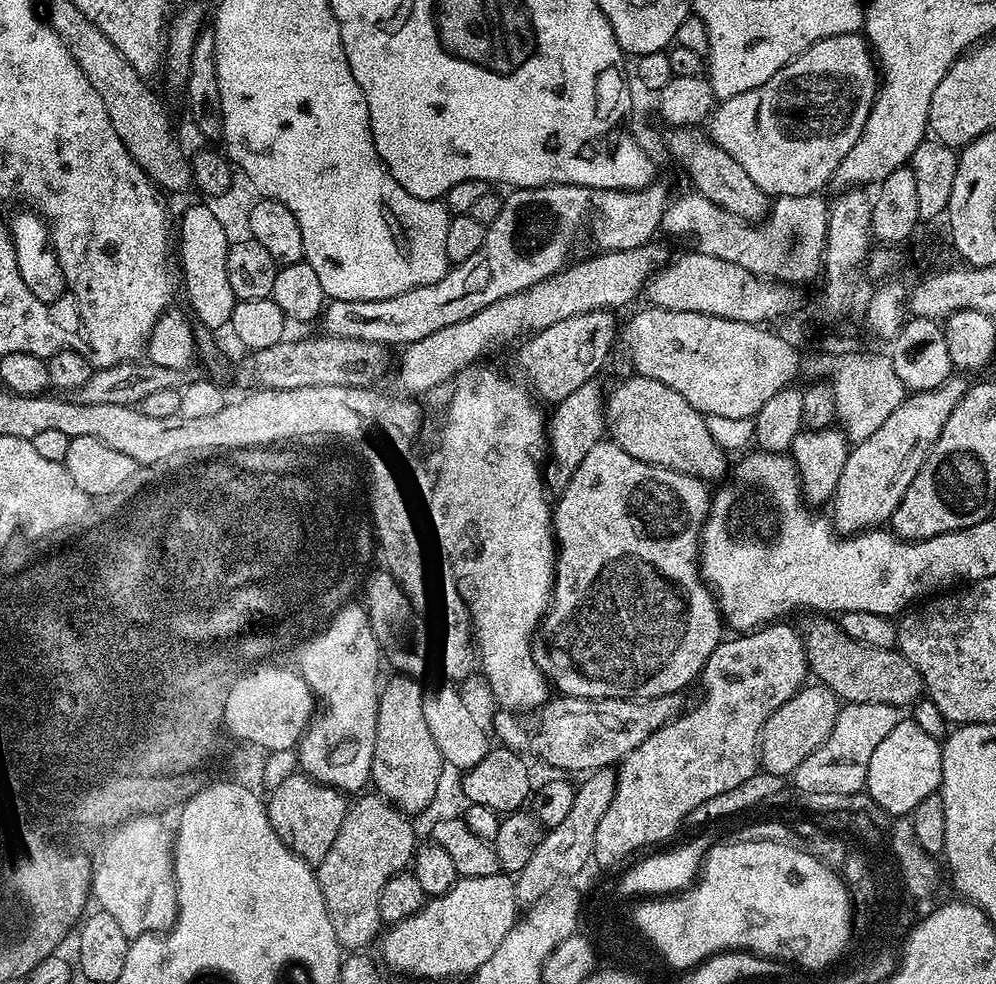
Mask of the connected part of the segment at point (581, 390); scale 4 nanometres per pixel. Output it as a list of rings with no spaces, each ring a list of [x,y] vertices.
[[[596,380],[586,382],[570,394],[570,398],[562,398],[560,403],[551,409],[550,419],[546,424],[546,444],[550,449],[552,465],[546,468],[546,484],[549,489],[563,490],[570,482],[574,470],[582,466],[582,458],[590,454],[597,442],[605,439],[605,389],[599,388]]]

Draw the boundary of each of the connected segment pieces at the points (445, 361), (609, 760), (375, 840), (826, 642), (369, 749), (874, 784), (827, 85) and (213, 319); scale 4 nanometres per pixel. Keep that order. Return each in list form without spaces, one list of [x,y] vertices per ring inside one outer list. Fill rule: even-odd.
[[[649,242],[643,244],[642,246],[638,246],[634,250],[618,250],[617,252],[600,252],[599,254],[595,254],[596,256],[592,256],[589,260],[584,260],[581,264],[573,263],[571,266],[565,266],[560,269],[559,272],[554,273],[552,276],[546,277],[542,282],[538,282],[534,286],[530,286],[526,290],[522,290],[518,294],[514,294],[513,296],[507,296],[506,298],[502,298],[498,302],[494,302],[490,306],[486,306],[482,310],[478,310],[478,314],[474,314],[470,318],[466,318],[462,322],[454,322],[454,326],[446,326],[442,330],[438,330],[435,334],[430,334],[426,338],[422,338],[418,342],[414,342],[413,344],[407,345],[403,349],[404,352],[401,356],[398,356],[398,363],[394,368],[394,376],[396,372],[396,384],[401,393],[407,394],[409,397],[416,398],[419,397],[419,392],[428,392],[431,388],[436,388],[439,384],[447,385],[449,382],[455,381],[456,375],[460,373],[461,369],[467,368],[469,366],[475,365],[477,363],[476,360],[479,358],[483,352],[488,352],[491,350],[495,344],[500,344],[503,340],[508,340],[511,336],[520,336],[522,338],[527,337],[529,334],[535,334],[541,332],[542,330],[546,330],[546,326],[554,326],[554,322],[562,322],[562,318],[574,318],[578,314],[586,314],[587,312],[599,312],[601,310],[616,310],[619,309],[619,304],[628,304],[632,299],[635,298],[636,295],[641,295],[642,289],[647,285],[648,281],[652,279],[654,273],[660,271],[661,268],[664,267],[665,264],[668,263],[670,259],[670,253],[667,252],[666,249],[663,248],[662,245],[656,244],[657,242]]]
[[[680,694],[655,696],[649,700],[561,695],[559,698],[549,699],[539,709],[540,717],[537,720],[528,720],[532,718],[511,710],[497,711],[496,736],[500,739],[497,741],[503,747],[521,754],[537,752],[546,763],[553,764],[556,768],[587,774],[623,761],[629,752],[642,746],[642,742],[646,742],[650,734],[680,715],[685,707],[684,698]]]
[[[379,794],[366,795],[361,795],[361,800],[349,807],[342,830],[338,830],[338,838],[334,838],[334,846],[330,846],[326,858],[315,869],[324,905],[344,950],[364,950],[372,939],[377,939],[382,928],[380,895],[393,876],[409,867],[418,843],[408,821],[411,819],[405,813],[392,807]]]
[[[822,618],[804,634],[808,669],[845,703],[882,702],[901,710],[915,702],[924,692],[918,670],[895,647],[875,648],[850,638],[833,619]]]
[[[357,602],[347,603],[349,609],[340,612],[342,617],[338,630],[329,632],[318,650],[318,654],[324,654],[328,662],[326,674],[320,672],[328,688],[314,694],[323,709],[313,715],[296,750],[303,775],[345,794],[359,793],[371,781],[373,750],[377,740],[377,706],[384,685],[383,675],[380,676],[383,663],[380,646],[365,605]]]
[[[908,718],[901,719],[900,724],[894,726],[894,730],[890,730],[890,734],[886,734],[886,738],[882,738],[878,750],[874,750],[874,755],[870,758],[866,785],[866,792],[871,796],[880,812],[889,812],[892,818],[904,818],[912,813],[914,806],[918,806],[918,802],[922,802],[922,798],[939,793],[942,782],[941,747],[939,739],[936,741],[926,729],[911,724]]]
[[[860,32],[822,38],[818,42],[814,42],[802,54],[798,54],[786,66],[782,66],[782,70],[778,70],[778,74],[774,74],[769,80],[762,82],[762,86],[758,86],[754,90],[746,90],[742,94],[734,94],[721,99],[715,105],[710,117],[710,125],[712,124],[710,135],[715,144],[720,146],[722,150],[726,150],[726,154],[730,154],[730,158],[734,158],[734,162],[738,162],[738,166],[742,166],[742,170],[746,170],[746,174],[750,174],[751,180],[754,181],[754,186],[758,186],[763,192],[767,192],[769,197],[810,196],[819,193],[821,191],[820,187],[827,180],[829,183],[835,177],[842,158],[846,154],[850,154],[854,142],[858,142],[858,138],[862,134],[862,126],[866,126],[866,118],[870,114],[872,103],[876,100],[877,91],[878,64],[874,59],[874,53],[867,39]]]
[[[192,204],[180,216],[180,232],[178,228],[178,240],[179,236],[180,236],[180,264],[178,260],[178,268],[179,271],[180,268],[182,271],[184,271],[184,284],[182,280],[182,292],[185,292],[185,294],[188,295],[188,304],[190,307],[192,307],[193,312],[193,313],[191,312],[191,315],[195,317],[195,319],[199,321],[201,325],[204,325],[213,330],[219,330],[219,328],[227,329],[232,322],[232,315],[234,314],[234,306],[236,305],[237,298],[236,295],[234,294],[234,290],[230,290],[230,277],[226,274],[226,254],[228,253],[229,243],[226,238],[225,231],[222,230],[221,227],[221,217],[218,214],[216,214],[214,209],[207,208],[207,206],[204,204]]]

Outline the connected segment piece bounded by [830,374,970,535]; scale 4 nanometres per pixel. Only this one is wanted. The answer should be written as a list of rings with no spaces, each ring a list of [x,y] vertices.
[[[953,374],[942,386],[907,395],[879,426],[847,456],[846,464],[830,501],[830,519],[833,528],[841,535],[855,535],[887,523],[904,499],[910,482],[917,476],[922,462],[945,426],[954,406],[968,392],[970,380],[967,375]]]

